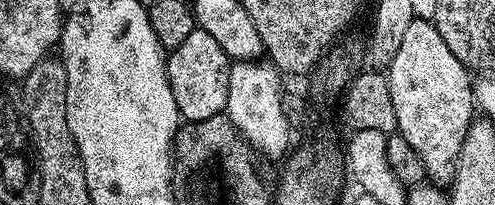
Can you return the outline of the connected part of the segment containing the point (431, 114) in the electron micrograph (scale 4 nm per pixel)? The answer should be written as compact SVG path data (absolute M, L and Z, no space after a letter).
M416 18L405 31L400 50L389 64L385 78L388 82L388 90L392 94L392 110L397 135L402 136L404 142L412 146L412 150L416 150L420 162L424 162L424 170L429 183L435 186L453 184L464 134L468 134L468 126L476 119L472 72L461 64L460 59L456 58L434 23Z

